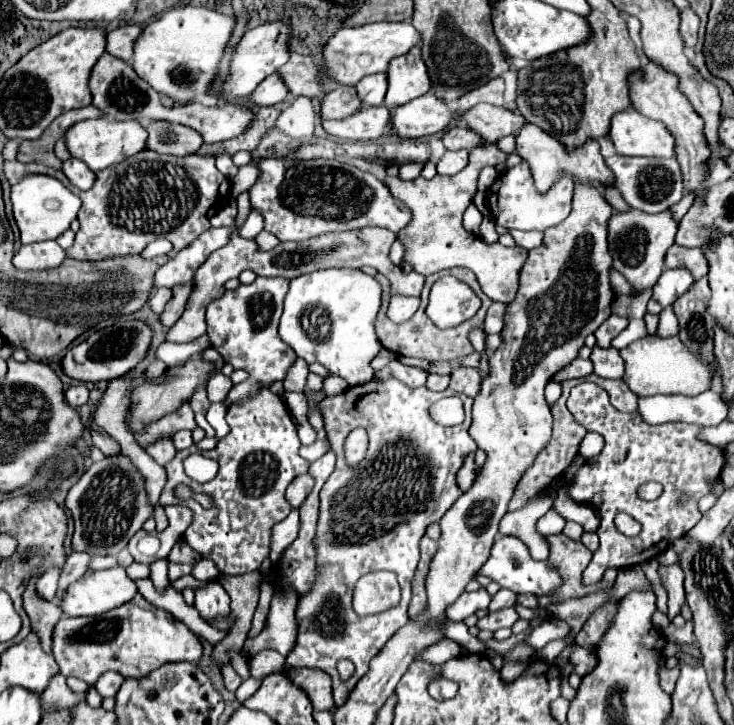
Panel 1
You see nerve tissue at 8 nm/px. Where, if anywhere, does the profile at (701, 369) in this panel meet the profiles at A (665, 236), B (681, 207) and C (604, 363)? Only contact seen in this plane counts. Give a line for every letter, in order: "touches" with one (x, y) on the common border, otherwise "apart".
A: apart
B: apart
C: touches (623, 363)

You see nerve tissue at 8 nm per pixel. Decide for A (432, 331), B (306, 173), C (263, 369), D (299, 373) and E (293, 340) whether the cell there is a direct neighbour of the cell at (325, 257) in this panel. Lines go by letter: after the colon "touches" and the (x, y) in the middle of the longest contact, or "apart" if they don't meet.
A: touches (387, 280)
B: touches (341, 230)
C: touches (206, 310)
D: apart
E: touches (324, 268)

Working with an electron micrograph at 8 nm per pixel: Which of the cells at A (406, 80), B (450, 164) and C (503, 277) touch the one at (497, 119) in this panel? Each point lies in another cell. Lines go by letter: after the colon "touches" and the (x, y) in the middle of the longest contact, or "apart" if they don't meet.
A: apart
B: apart
C: touches (489, 140)

